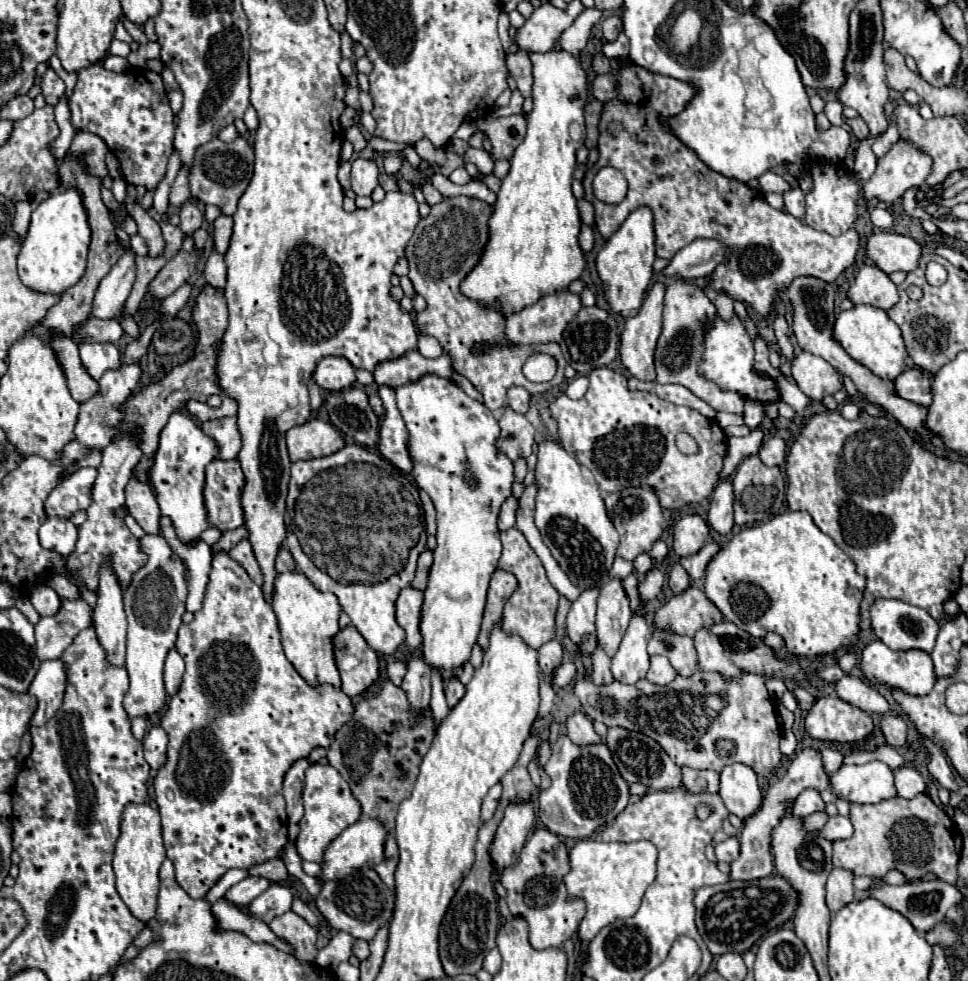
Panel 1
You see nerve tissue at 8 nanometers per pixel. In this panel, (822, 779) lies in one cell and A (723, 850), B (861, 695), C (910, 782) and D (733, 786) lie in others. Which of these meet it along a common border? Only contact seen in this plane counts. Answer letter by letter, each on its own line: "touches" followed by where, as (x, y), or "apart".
A: touches (739, 851)
B: apart
C: apart
D: touches (758, 808)

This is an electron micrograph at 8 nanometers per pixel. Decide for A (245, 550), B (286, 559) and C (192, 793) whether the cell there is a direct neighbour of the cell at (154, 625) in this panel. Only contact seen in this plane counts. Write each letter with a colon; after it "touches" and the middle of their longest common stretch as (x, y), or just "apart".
A: apart
B: apart
C: touches (177, 634)

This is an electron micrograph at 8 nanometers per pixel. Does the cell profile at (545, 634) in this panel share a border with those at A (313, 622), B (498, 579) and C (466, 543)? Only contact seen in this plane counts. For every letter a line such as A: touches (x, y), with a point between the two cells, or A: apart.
A: apart
B: touches (512, 592)
C: touches (501, 548)

